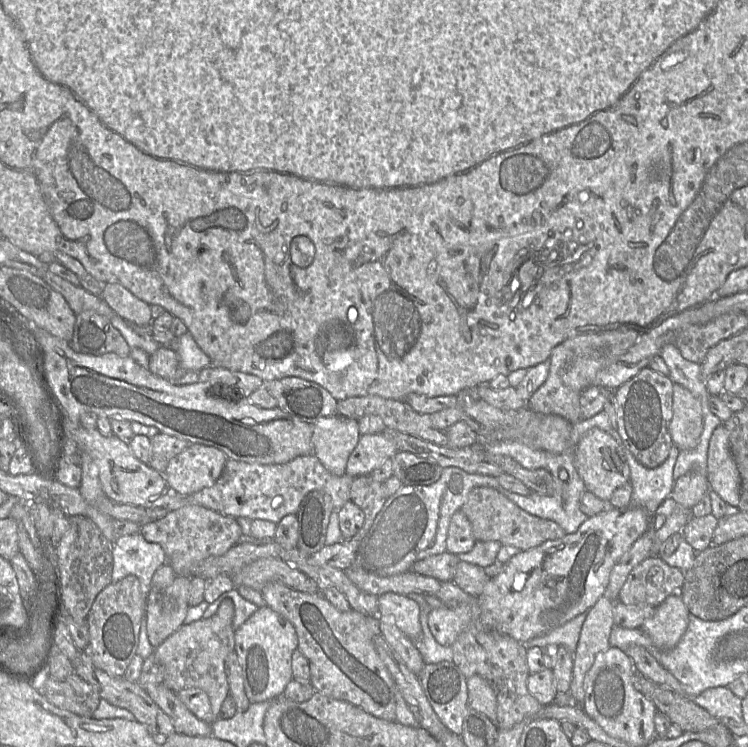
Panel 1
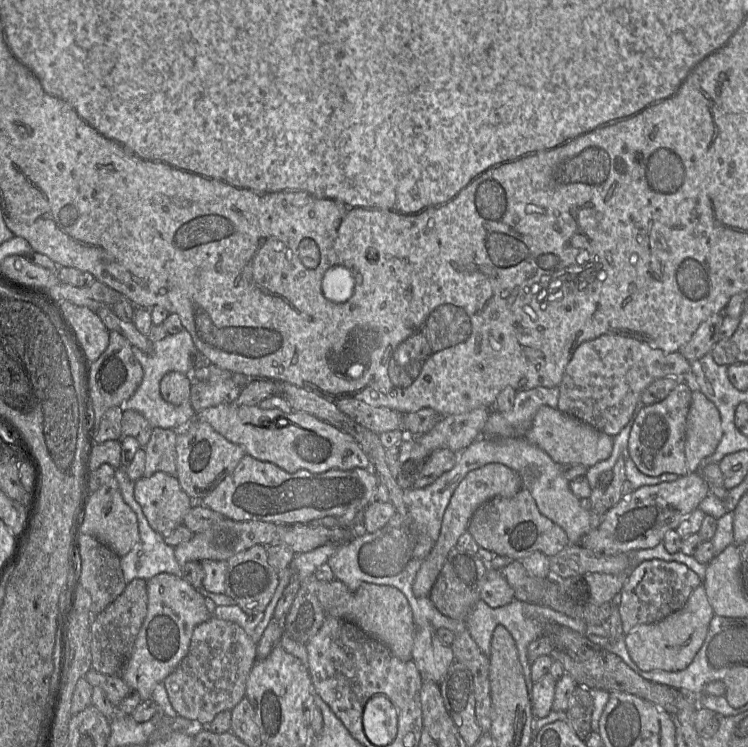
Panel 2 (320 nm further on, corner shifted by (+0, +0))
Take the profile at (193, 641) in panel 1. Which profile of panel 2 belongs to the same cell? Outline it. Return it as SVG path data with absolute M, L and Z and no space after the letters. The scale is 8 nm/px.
M212 616L196 626L187 655L164 680L175 711L202 725L208 725L222 711L231 711L245 696L249 673L257 661L256 647L257 643L233 622Z

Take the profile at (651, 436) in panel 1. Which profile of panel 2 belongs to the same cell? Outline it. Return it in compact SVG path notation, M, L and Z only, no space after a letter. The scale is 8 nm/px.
M679 382L660 402L640 408L630 431L627 454L637 469L648 476L664 473L679 477L689 473L685 457L686 419L691 404L692 391Z

